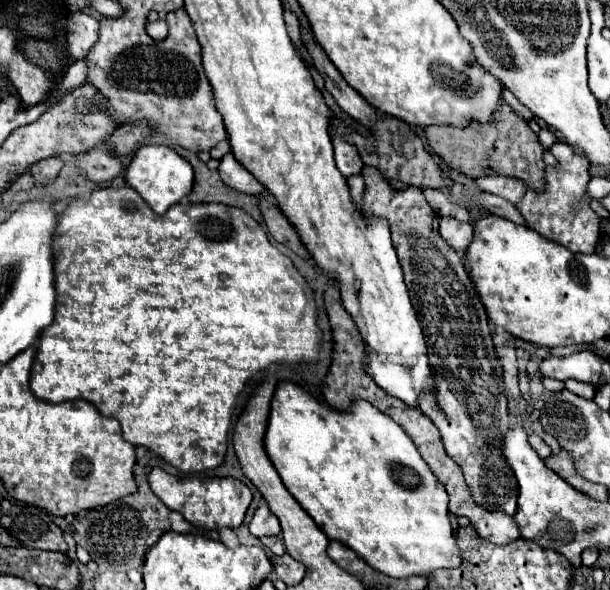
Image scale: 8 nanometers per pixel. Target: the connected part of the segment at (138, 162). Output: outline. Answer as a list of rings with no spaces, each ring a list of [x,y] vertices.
[[[152,144],[152,146],[138,148],[124,178],[150,204],[150,208],[156,214],[164,214],[172,204],[180,202],[180,198],[190,194],[192,182],[194,182],[194,168],[186,158],[182,158],[170,146]]]

